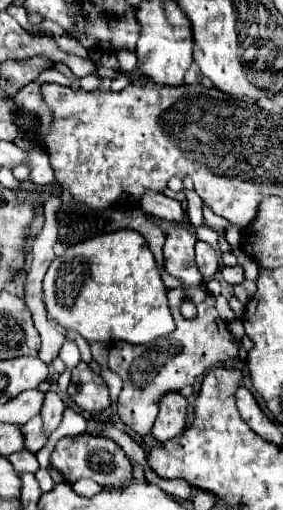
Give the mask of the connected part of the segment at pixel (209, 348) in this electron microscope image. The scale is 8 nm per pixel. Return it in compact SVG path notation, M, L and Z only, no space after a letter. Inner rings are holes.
M204 287L168 289L168 301L176 321L176 329L170 335L160 337L146 345L130 345L124 341L114 341L108 353L108 369L118 373L124 381L124 387L116 402L118 417L138 435L150 433L152 423L158 415L158 403L162 395L166 395L168 391L180 391L184 385L194 385L198 377L206 375L206 371L238 355L238 345L230 335L226 321L218 317L214 297ZM184 299L190 299L196 305L194 319L182 317L180 303Z

